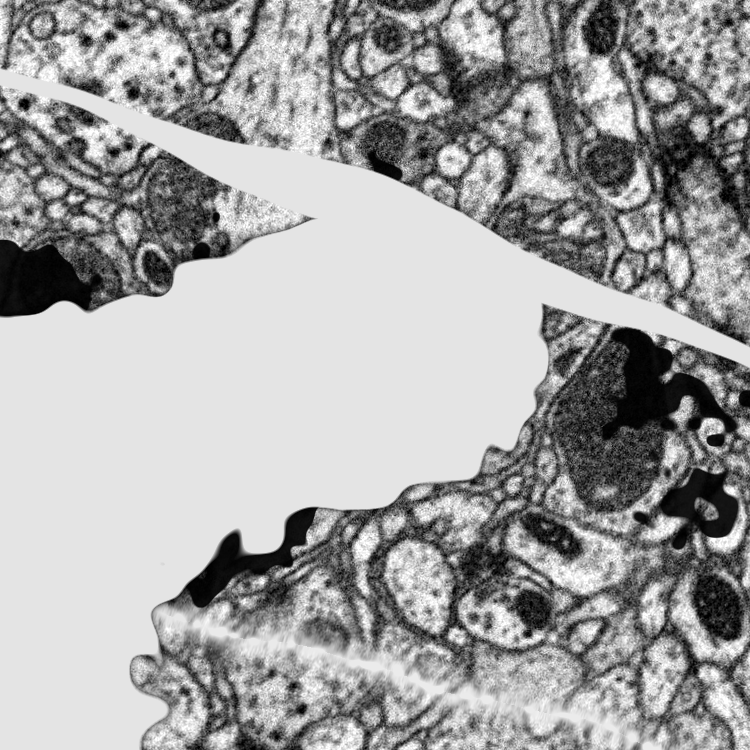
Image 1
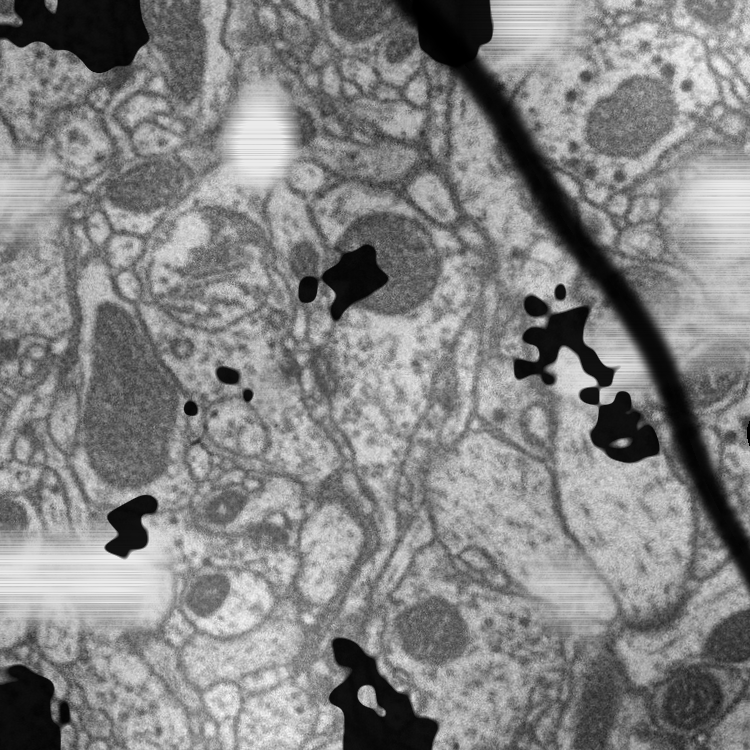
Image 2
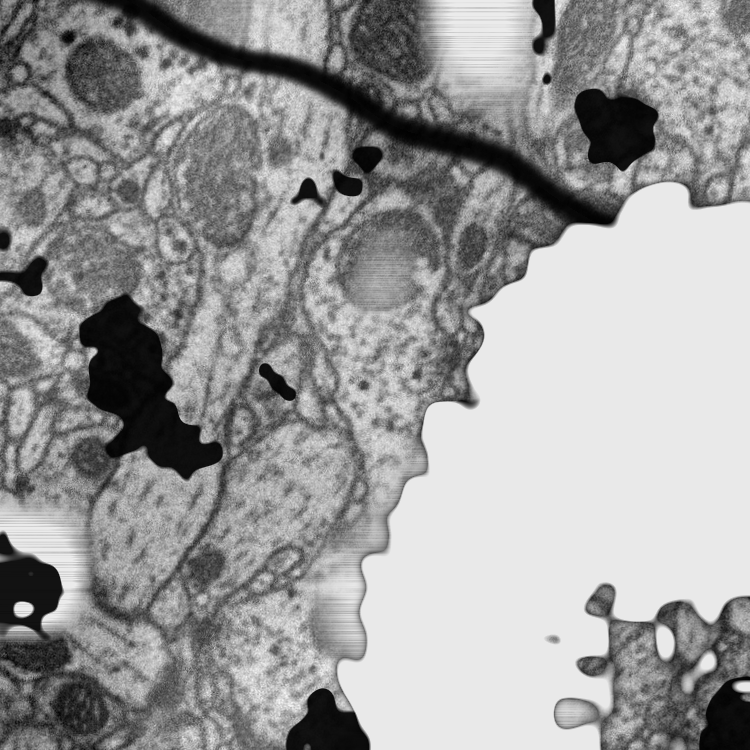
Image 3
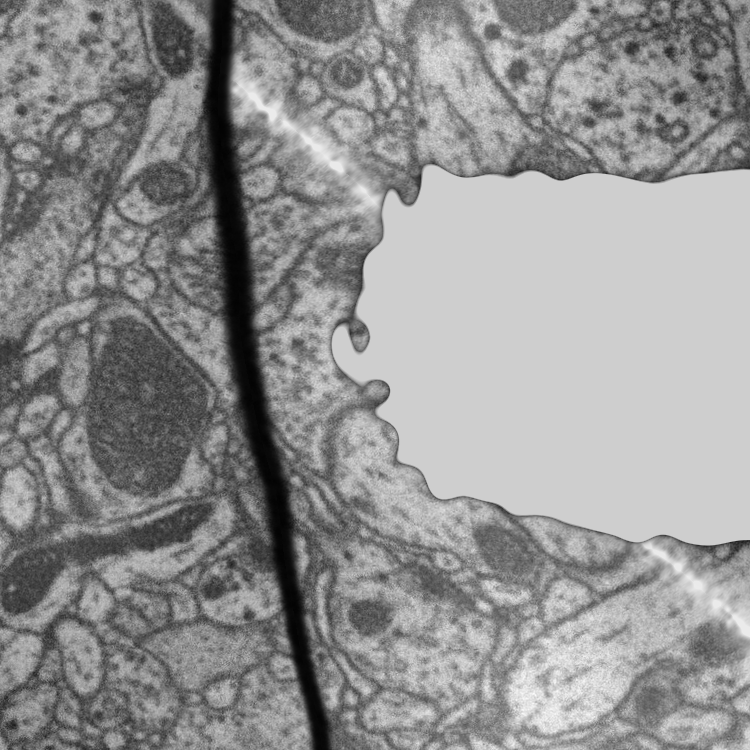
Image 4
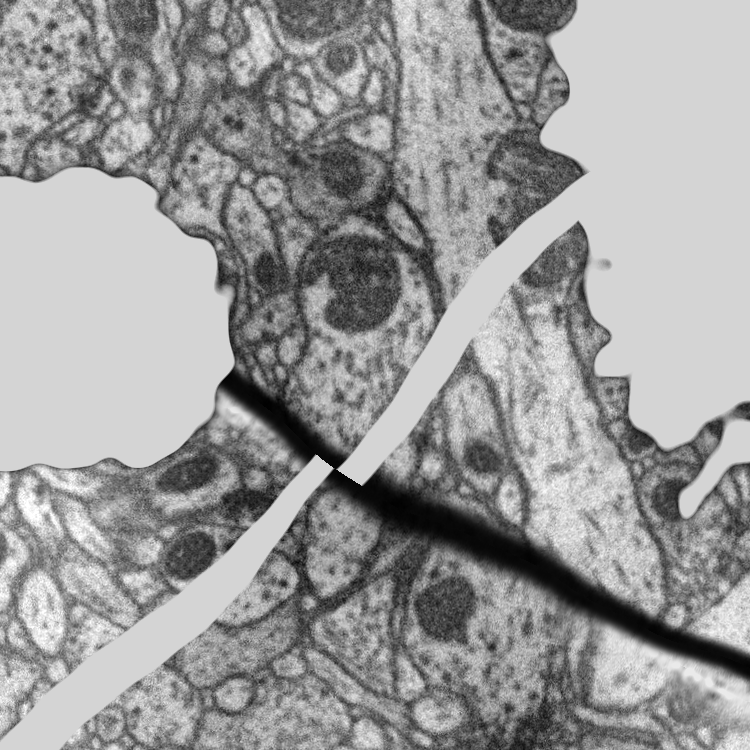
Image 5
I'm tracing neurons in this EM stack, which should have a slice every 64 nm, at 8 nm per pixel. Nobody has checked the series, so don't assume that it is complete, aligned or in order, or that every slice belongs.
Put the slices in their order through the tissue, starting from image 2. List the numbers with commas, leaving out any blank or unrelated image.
2, 3, 5, 1, 4

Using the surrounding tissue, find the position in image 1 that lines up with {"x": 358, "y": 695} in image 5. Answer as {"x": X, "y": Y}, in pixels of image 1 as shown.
{"x": 426, "y": 720}

